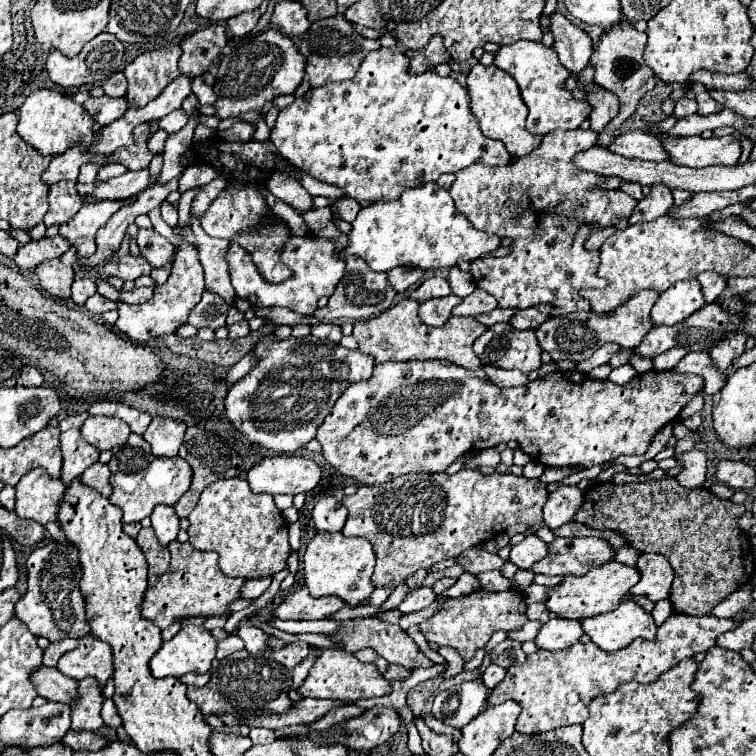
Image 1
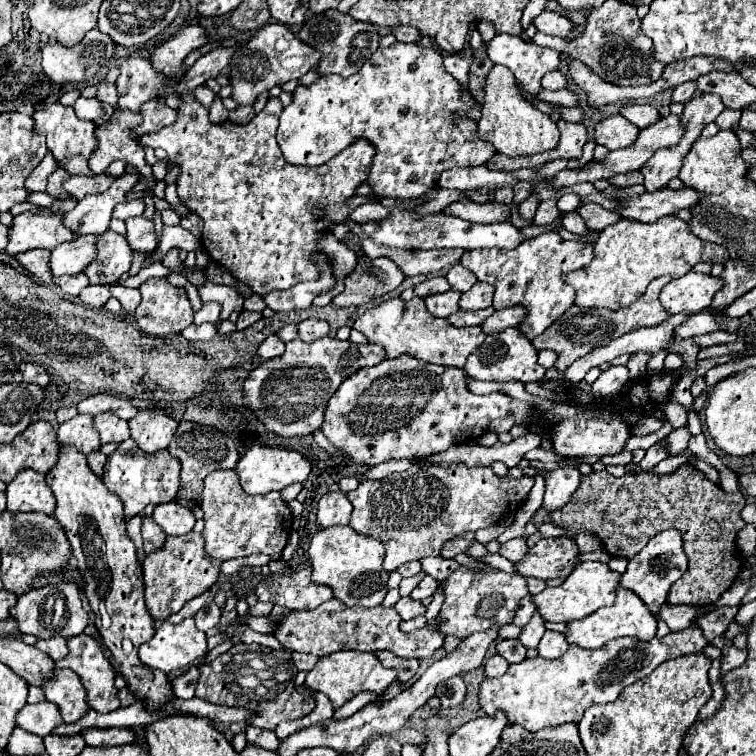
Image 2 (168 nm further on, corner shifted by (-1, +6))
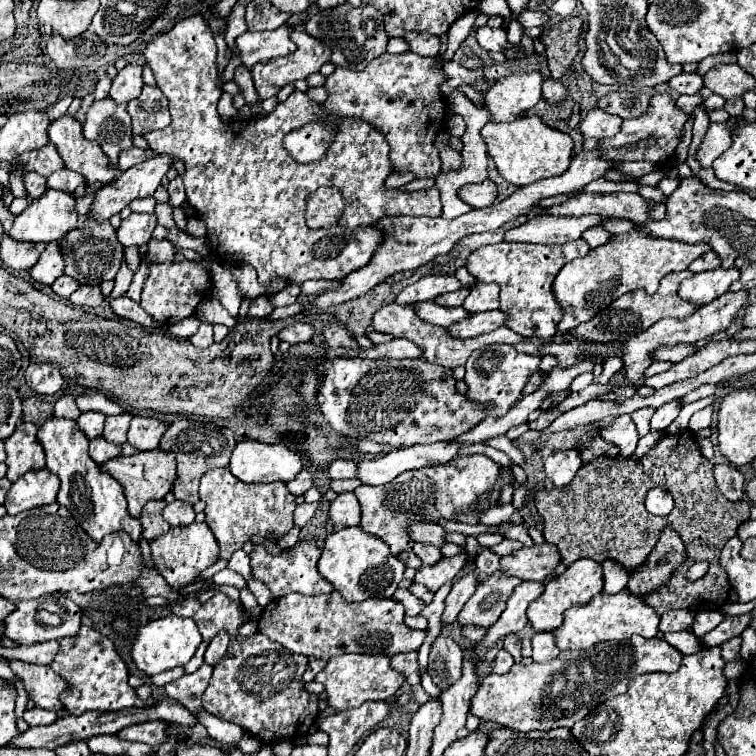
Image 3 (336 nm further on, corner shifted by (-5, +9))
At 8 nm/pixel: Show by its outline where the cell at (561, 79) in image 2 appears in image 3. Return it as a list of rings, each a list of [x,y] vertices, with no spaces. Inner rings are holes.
[[[547,78],[545,80],[545,84],[543,84],[543,98],[545,100],[561,100],[561,96],[565,94],[565,88],[559,84],[559,82],[555,82],[555,80],[551,80],[551,78]]]

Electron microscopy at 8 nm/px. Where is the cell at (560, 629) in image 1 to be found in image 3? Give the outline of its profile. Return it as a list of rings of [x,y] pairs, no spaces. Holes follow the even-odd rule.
[[[539,632],[533,636],[533,660],[535,662],[551,662],[559,656],[559,648],[555,644],[555,634],[553,632]]]

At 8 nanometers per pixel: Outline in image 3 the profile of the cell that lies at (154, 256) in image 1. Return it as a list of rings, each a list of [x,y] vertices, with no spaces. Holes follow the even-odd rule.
[[[131,214],[117,228],[117,240],[123,246],[143,246],[151,240],[157,226],[155,214]]]

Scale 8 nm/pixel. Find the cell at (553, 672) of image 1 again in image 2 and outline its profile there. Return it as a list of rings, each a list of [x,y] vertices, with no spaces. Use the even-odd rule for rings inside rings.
[[[693,625],[679,633],[669,633],[663,639],[655,637],[651,641],[637,641],[623,637],[593,651],[569,647],[567,653],[557,661],[545,661],[543,657],[525,659],[517,665],[511,665],[503,677],[485,677],[479,687],[479,705],[485,715],[503,711],[511,725],[521,725],[527,731],[577,723],[591,705],[615,701],[623,687],[651,675],[661,663],[675,657],[701,653],[707,645],[709,643],[703,637],[703,631]]]

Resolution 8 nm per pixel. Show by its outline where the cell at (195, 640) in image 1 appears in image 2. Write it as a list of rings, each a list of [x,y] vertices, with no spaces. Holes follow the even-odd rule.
[[[187,617],[179,625],[163,621],[155,629],[155,635],[139,647],[139,659],[151,669],[171,673],[203,657],[205,651],[205,633],[195,627],[195,621],[191,617]]]

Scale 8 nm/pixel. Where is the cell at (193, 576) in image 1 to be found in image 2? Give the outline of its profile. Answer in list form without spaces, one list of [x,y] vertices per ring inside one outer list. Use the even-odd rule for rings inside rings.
[[[187,533],[181,537],[167,537],[165,545],[155,553],[147,555],[143,563],[145,581],[145,605],[149,615],[157,621],[165,621],[169,615],[177,613],[187,601],[209,591],[219,577],[221,561],[205,553],[205,541],[201,533]]]

